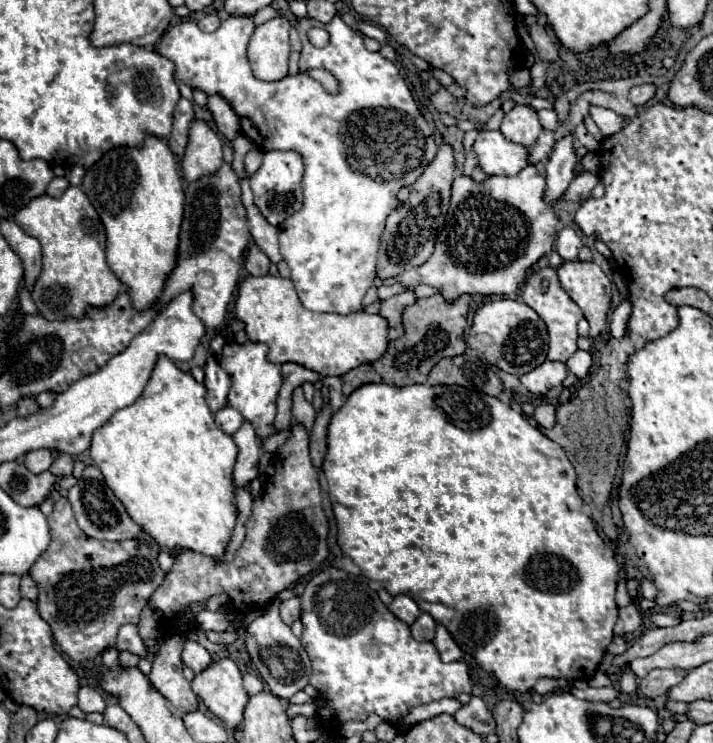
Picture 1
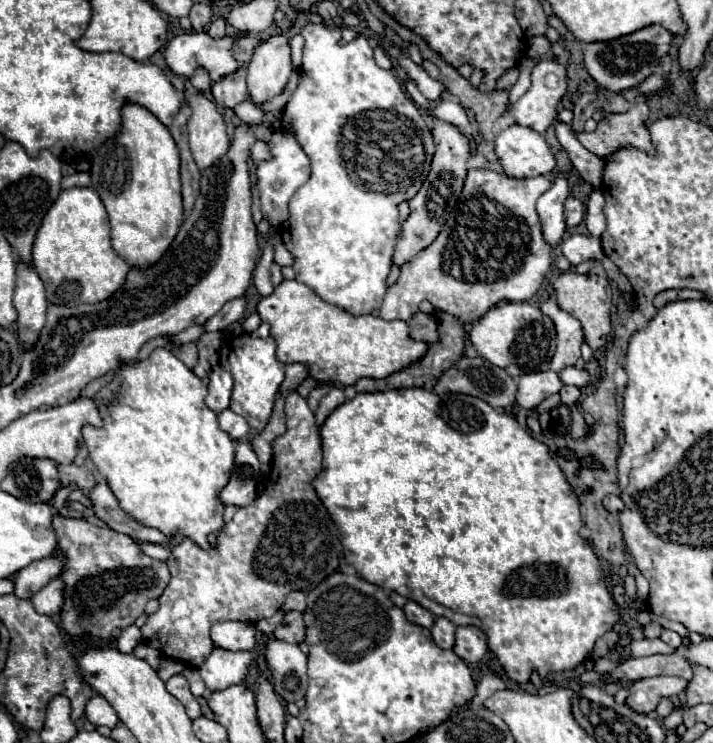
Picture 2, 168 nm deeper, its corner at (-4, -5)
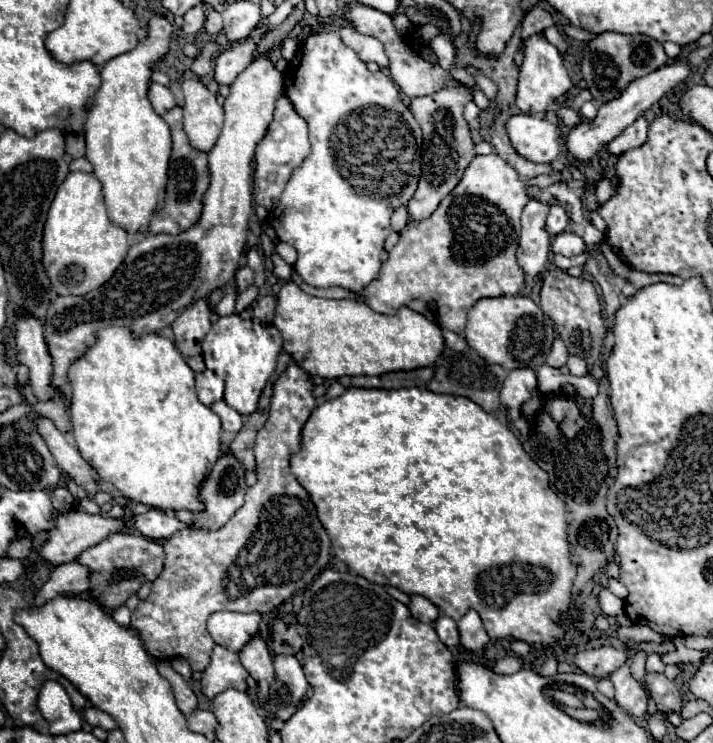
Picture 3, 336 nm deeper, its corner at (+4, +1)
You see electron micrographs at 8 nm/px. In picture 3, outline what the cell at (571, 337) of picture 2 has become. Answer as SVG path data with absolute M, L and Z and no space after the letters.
M560 338L554 340L554 346L546 358L546 364L552 366L552 368L562 368L566 364L566 358L568 358L568 352L566 352L566 346Z

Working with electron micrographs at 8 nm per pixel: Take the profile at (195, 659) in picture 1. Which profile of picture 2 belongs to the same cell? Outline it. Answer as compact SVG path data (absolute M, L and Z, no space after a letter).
M214 648L204 664L198 668L198 672L206 682L206 688L214 692L232 684L242 684L250 660L250 652L230 652L224 648Z

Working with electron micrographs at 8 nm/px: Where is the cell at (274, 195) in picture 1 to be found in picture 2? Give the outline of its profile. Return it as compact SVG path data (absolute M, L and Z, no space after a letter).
M274 132L268 140L268 148L272 158L266 162L260 162L256 168L256 184L260 190L260 202L262 202L262 214L264 218L278 228L282 222L288 220L288 202L296 188L300 188L310 178L310 158L304 154L300 144L292 134Z

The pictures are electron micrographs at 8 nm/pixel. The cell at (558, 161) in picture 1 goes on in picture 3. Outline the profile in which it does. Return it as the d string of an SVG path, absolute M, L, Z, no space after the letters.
M530 200L522 212L520 244L516 250L516 260L526 276L536 276L544 270L550 252L550 234L544 230L544 222L550 206Z

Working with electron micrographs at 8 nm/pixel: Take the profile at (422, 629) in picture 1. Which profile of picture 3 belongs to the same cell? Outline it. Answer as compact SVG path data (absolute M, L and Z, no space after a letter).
M442 614L442 616L434 622L434 628L436 628L438 636L440 636L440 642L444 642L448 648L460 644L460 634L458 634L456 622L454 622L450 616L444 616L444 614Z

